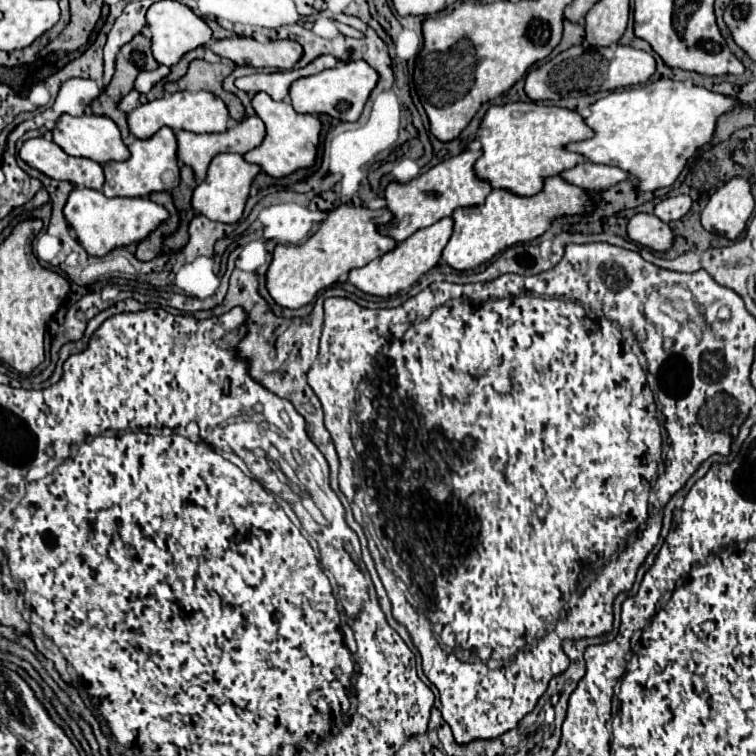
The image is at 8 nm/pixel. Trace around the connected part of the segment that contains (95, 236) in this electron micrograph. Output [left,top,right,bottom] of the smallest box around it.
[64,188,170,256]

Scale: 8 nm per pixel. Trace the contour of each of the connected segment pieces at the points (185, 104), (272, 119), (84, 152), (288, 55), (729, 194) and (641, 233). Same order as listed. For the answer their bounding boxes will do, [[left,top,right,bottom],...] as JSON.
[[128,90,230,138],[244,92,320,178],[52,114,130,164],[208,38,302,70],[702,178,754,240],[628,214,674,252]]

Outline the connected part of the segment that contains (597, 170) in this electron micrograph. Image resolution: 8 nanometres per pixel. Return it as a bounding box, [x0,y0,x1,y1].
[560,162,630,192]

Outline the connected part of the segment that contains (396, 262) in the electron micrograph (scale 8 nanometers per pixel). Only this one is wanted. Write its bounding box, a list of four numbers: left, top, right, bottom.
[348,218,454,296]

